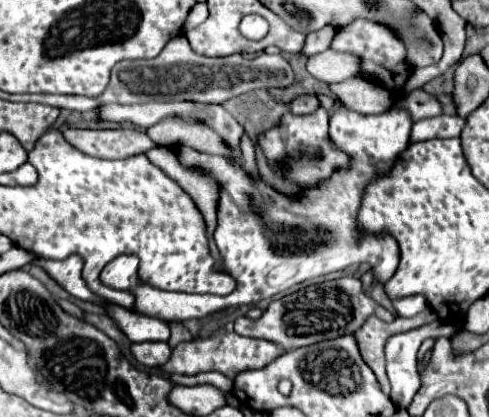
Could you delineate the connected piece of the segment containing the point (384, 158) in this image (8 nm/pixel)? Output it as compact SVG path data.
M341 104L331 116L329 138L349 156L351 162L347 168L333 172L331 178L303 190L297 198L277 192L261 176L249 176L241 166L235 166L225 156L213 156L189 146L177 146L175 154L183 166L203 170L219 182L215 242L227 272L237 280L237 288L229 296L184 295L157 290L141 284L137 276L139 260L135 256L117 256L111 260L103 268L103 284L115 290L131 290L135 294L133 312L137 314L165 322L181 322L189 318L203 318L229 306L255 304L303 280L343 270L359 262L369 262L375 272L375 280L387 282L395 272L395 264L399 264L399 244L395 244L393 236L363 232L359 228L357 214L365 186L375 178L385 176L385 172L393 168L401 152L407 148L411 126L413 122L405 110L389 108L383 114L365 116L351 112Z

